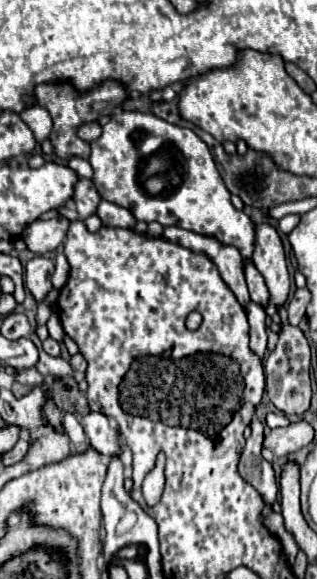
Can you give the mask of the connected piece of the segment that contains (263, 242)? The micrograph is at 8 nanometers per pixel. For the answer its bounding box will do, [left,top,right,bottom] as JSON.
[252,223,290,316]

